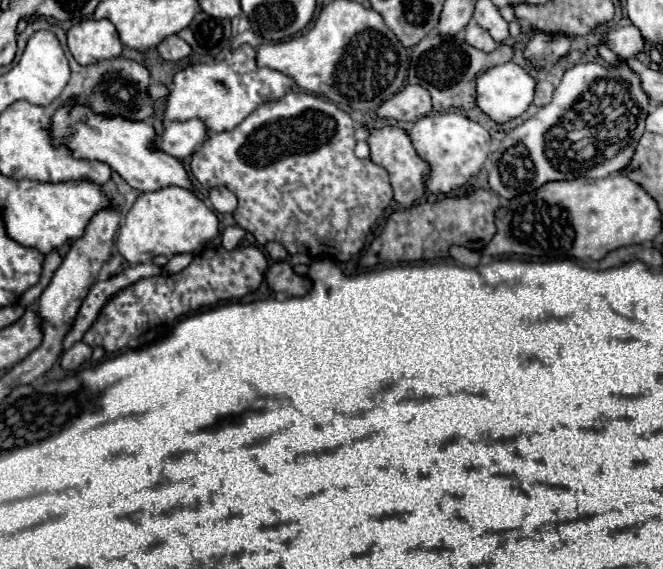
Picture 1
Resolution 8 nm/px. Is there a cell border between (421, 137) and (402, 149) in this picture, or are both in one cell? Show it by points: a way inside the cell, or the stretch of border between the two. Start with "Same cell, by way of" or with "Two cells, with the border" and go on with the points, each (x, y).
Two cells, with the border (406, 130), (418, 157), (429, 165), (428, 174), (424, 179), (427, 193)

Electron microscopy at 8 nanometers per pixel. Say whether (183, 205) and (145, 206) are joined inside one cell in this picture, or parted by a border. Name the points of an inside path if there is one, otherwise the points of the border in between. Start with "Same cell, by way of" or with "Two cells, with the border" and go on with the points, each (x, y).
Same cell, by way of (157, 212), (143, 208)

